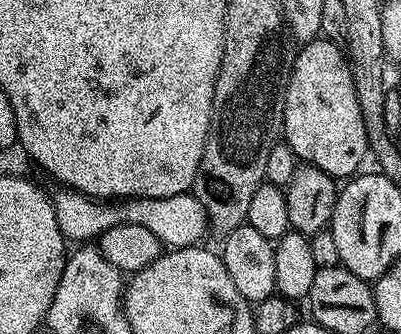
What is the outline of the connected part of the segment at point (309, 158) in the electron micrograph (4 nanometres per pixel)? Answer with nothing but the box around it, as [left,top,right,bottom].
[284,38,370,178]

